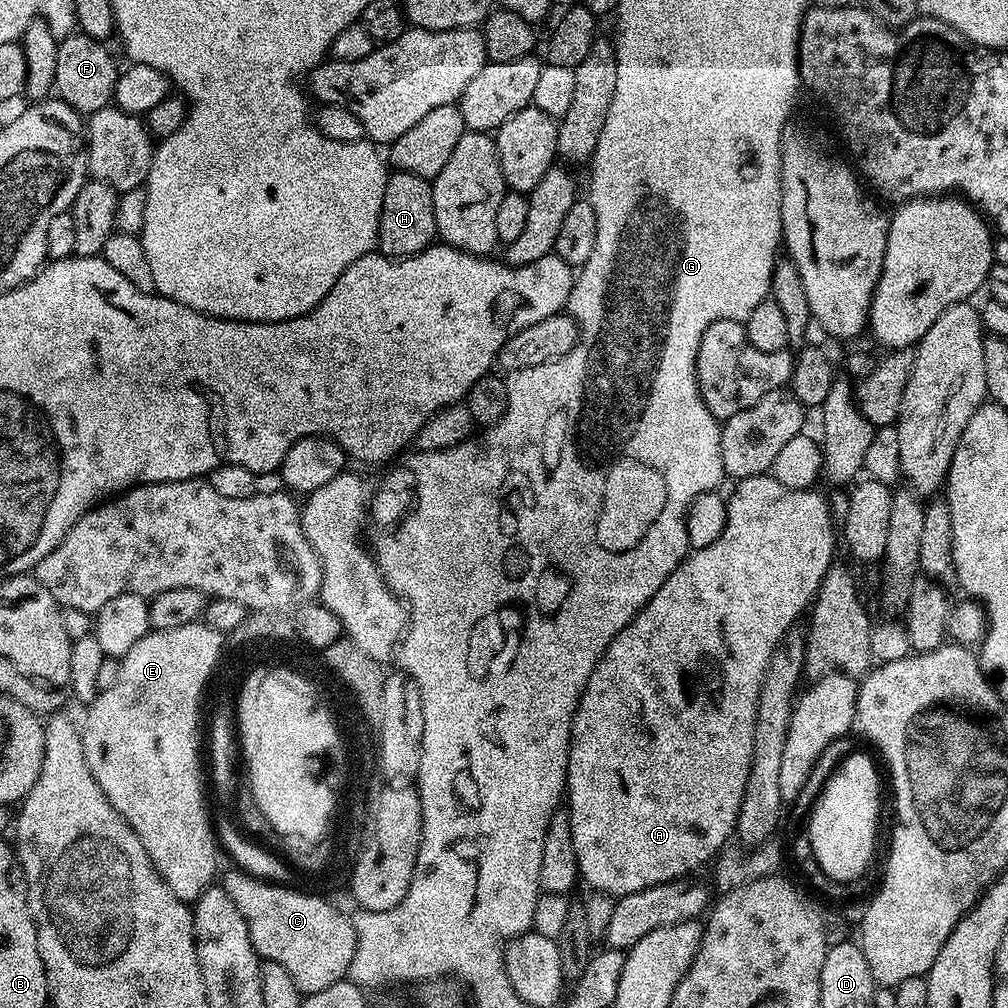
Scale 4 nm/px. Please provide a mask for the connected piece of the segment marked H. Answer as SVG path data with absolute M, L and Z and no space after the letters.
M393 171L386 182L378 230L378 248L385 256L403 258L432 247L437 239L431 183L418 174Z

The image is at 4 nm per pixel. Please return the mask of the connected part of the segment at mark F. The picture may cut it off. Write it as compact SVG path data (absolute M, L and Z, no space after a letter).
M73 34L65 36L58 43L58 67L54 69L55 95L64 100L75 112L91 114L109 107L116 89L118 67L116 60L108 53L107 43L95 40L93 36Z

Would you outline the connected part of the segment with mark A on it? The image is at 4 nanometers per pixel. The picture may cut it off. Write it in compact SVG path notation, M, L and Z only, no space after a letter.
M772 474L763 476L751 476L745 480L739 481L735 485L736 489L732 492L732 497L727 497L728 505L728 521L725 529L722 530L721 536L716 542L710 543L710 546L705 548L697 548L689 551L688 555L681 560L680 565L674 570L674 574L670 574L670 578L666 578L666 582L662 582L662 586L658 590L658 594L654 594L654 598L650 598L650 602L645 606L639 614L624 627L614 639L610 642L610 646L604 652L604 657L596 663L594 670L590 674L590 678L584 687L584 693L580 696L580 701L576 707L576 713L572 716L572 733L570 734L570 746L568 747L568 782L566 785L566 811L568 813L568 821L570 822L570 834L574 838L574 854L578 858L578 870L580 871L580 880L583 883L588 883L589 889L597 892L605 892L607 896L619 898L626 894L634 894L638 890L646 890L650 886L658 886L659 884L668 884L672 880L678 880L692 874L695 868L700 868L708 859L715 857L717 853L725 847L724 843L729 839L733 839L736 830L736 819L740 813L742 806L742 794L746 790L746 778L750 774L750 762L752 761L752 747L754 746L754 726L756 725L756 711L758 710L758 694L762 686L762 678L766 674L766 666L770 662L770 658L774 654L774 650L780 644L780 639L789 632L797 623L796 619L800 615L809 611L810 605L815 600L816 595L820 590L820 583L824 575L834 563L832 555L836 552L836 540L838 544L838 532L832 529L832 518L834 519L833 509L830 507L829 501L824 501L822 497L816 493L816 490L809 489L787 489L782 482L775 479Z

